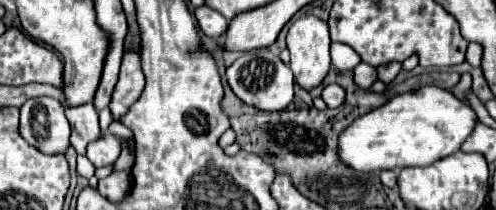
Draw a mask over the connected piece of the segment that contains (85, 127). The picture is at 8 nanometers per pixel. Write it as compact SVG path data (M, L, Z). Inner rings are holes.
M93 104L67 106L65 114L71 124L71 146L77 150L77 154L85 154L85 146L101 136L99 114Z

